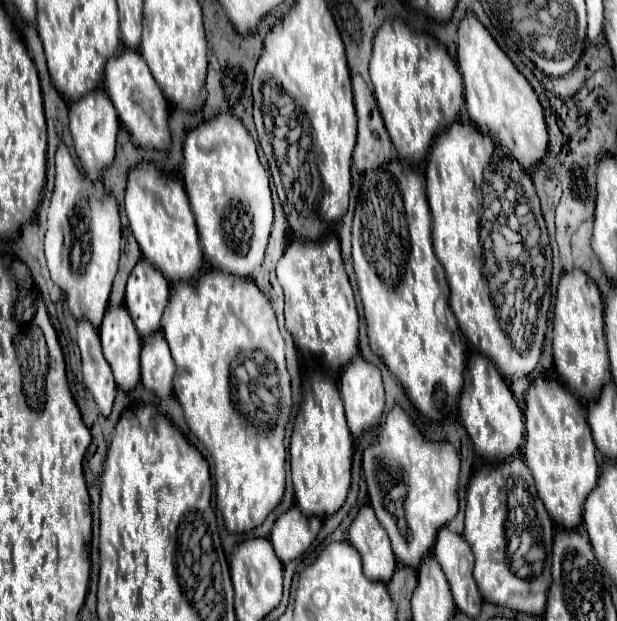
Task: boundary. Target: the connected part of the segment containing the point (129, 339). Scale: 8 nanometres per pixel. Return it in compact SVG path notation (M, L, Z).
M109 307L99 327L103 355L113 369L119 391L129 393L139 383L141 339L125 307Z

